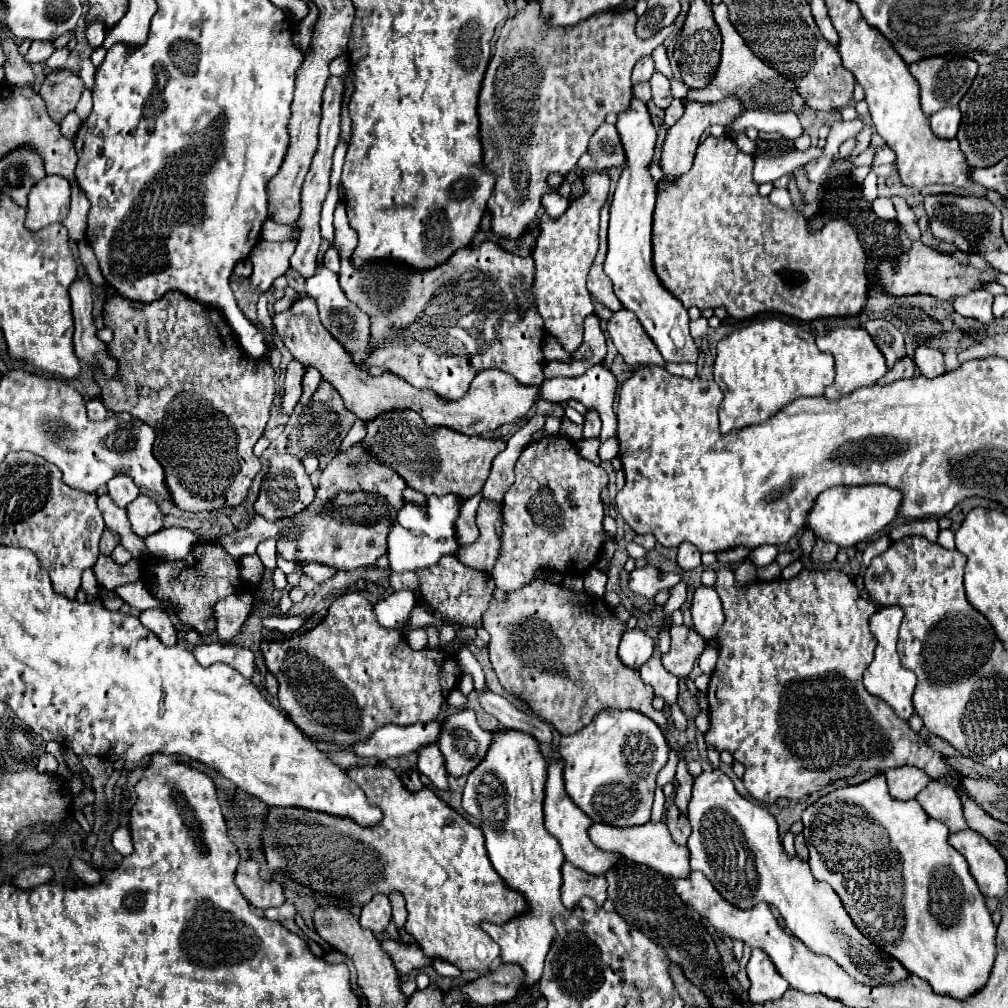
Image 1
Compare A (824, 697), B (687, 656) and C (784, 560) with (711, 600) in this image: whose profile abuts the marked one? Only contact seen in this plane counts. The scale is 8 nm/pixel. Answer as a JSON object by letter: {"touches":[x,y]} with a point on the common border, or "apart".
{"A":{"touches":[723,609]},"B":{"touches":[700,634]},"C":"apart"}

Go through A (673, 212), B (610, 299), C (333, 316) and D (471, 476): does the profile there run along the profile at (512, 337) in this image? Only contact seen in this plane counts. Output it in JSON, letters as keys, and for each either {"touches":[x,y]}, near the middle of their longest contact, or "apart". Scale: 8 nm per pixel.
{"A":"apart","B":"apart","C":{"touches":[369,336]},"D":"apart"}

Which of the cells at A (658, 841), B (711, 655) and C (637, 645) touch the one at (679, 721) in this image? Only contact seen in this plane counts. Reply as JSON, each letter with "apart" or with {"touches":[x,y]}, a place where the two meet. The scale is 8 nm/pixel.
{"A":"apart","B":"apart","C":{"touches":[645,661]}}

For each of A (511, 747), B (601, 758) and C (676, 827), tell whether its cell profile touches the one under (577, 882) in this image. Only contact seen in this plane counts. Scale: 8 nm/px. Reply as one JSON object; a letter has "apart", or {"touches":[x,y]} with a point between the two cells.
{"A":{"touches":[560,890]},"B":"apart","C":"apart"}

